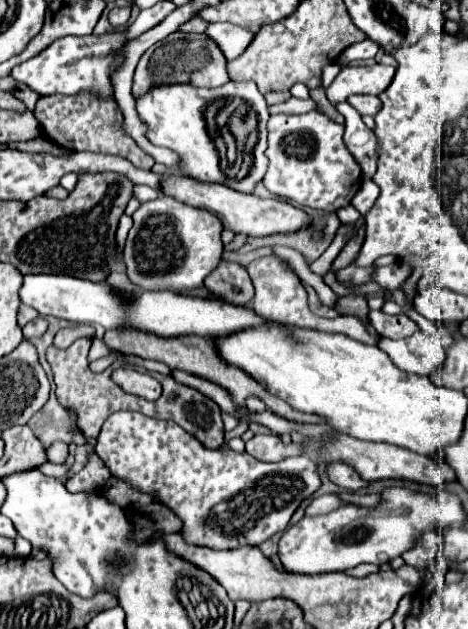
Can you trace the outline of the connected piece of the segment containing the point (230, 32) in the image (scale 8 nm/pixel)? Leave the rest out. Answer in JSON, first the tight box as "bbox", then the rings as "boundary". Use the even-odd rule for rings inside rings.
{"bbox":[205,22,253,60],"boundary":[[[219,22],[219,24],[209,24],[205,34],[217,42],[217,46],[223,50],[227,60],[235,60],[237,56],[243,54],[243,50],[249,46],[249,42],[253,40],[253,32],[243,30],[235,24],[229,22]]]}

